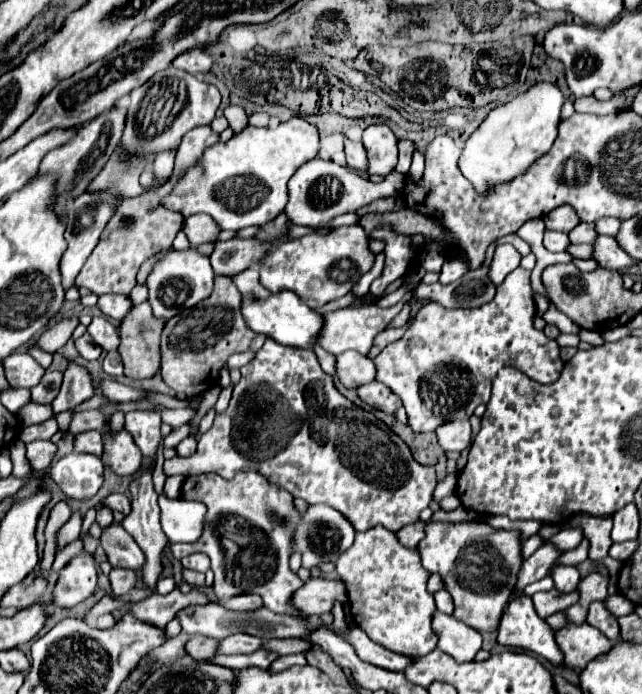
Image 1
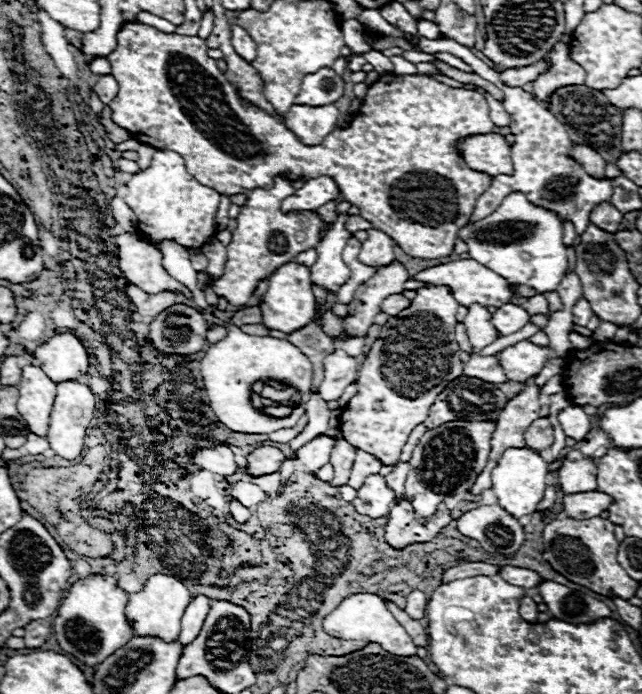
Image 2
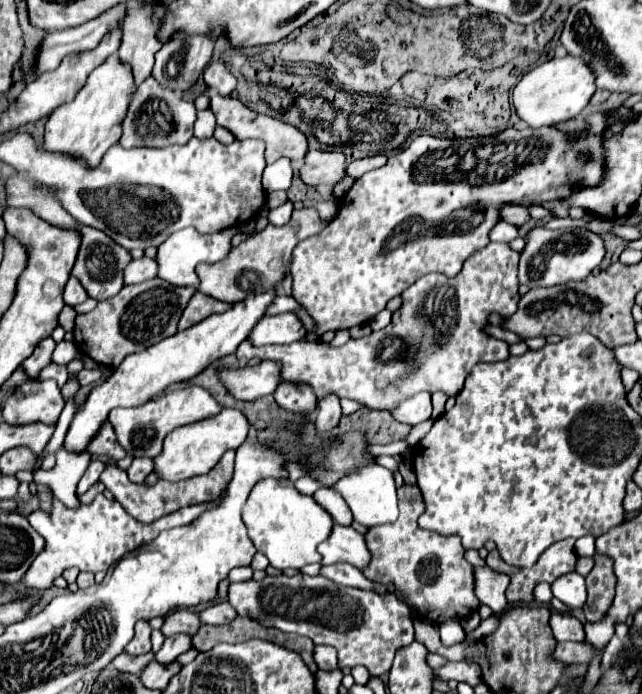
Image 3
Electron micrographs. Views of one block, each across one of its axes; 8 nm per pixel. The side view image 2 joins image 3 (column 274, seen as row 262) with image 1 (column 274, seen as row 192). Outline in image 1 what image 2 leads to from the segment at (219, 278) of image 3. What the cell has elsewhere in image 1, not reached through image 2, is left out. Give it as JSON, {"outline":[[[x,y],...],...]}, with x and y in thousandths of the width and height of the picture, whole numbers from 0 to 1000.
{"outline":[[[530,326],[514,337],[477,337],[424,357],[411,369],[405,386],[405,406],[411,415],[431,424],[436,415],[464,424],[483,444],[505,441],[514,432],[533,429],[583,380],[583,366],[573,357],[573,340],[564,326]]]}

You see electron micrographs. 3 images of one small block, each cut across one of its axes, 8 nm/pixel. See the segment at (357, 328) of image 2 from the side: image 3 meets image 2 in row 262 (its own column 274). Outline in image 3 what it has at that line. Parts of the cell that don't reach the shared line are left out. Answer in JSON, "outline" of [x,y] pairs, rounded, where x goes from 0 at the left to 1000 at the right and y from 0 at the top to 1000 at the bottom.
{"outline":[[[436,550],[427,565],[430,582],[452,594],[489,594],[492,571],[474,550]]]}

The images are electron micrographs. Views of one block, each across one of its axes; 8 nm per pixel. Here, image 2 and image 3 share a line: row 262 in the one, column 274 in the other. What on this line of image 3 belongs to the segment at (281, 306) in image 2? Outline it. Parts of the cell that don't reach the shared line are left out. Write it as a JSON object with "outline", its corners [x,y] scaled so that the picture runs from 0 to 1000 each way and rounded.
{"outline":[[[430,415],[399,424],[399,427],[383,427],[380,432],[361,438],[361,444],[352,447],[349,452],[330,452],[321,461],[302,467],[299,473],[287,478],[274,478],[271,484],[243,493],[224,507],[209,507],[206,513],[196,513],[193,522],[178,533],[178,539],[168,548],[146,556],[134,582],[118,594],[109,611],[109,620],[103,625],[100,646],[109,651],[134,648],[137,637],[156,620],[156,611],[168,602],[168,594],[174,588],[224,582],[227,576],[237,576],[240,571],[246,571],[259,556],[287,550],[312,539],[333,519],[364,510],[374,493],[389,481],[399,464],[414,452],[414,444],[424,438],[427,427],[430,427]]]}

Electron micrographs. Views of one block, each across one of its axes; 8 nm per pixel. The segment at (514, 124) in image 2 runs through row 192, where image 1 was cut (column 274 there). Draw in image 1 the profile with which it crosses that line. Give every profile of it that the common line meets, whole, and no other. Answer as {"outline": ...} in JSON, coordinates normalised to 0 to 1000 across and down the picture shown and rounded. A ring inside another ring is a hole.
{"outline":[[[399,677],[371,680],[361,692],[346,692],[336,683],[296,686],[283,697],[287,720],[308,720],[321,726],[318,767],[299,784],[265,784],[271,804],[283,807],[299,795],[315,795],[330,807],[333,856],[336,862],[361,862],[371,856],[402,856],[411,873],[424,882],[461,882],[449,876],[449,859],[474,841],[449,816],[455,798],[455,755],[467,738],[455,729],[455,712],[424,697]],[[417,732],[449,749],[449,758],[433,758],[417,749]]]}

